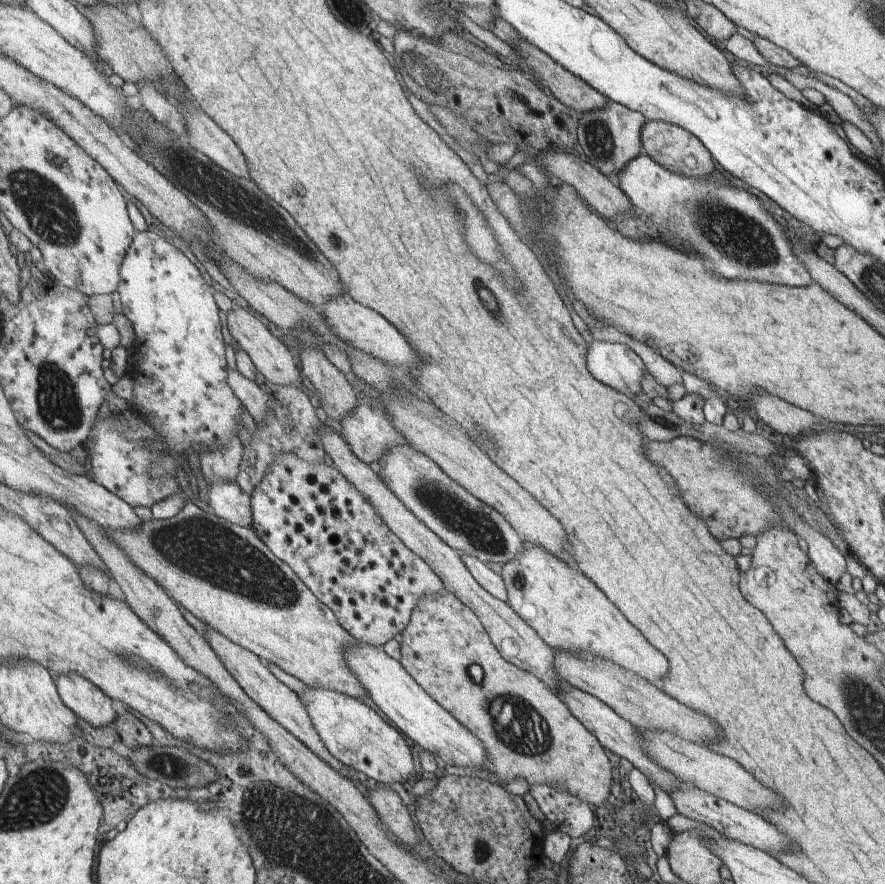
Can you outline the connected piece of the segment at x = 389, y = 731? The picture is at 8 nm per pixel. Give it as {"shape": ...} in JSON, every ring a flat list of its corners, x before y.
{"shape":[[307,686,298,696,302,699,310,720,329,753,356,774,364,778,373,778,384,786,394,782,406,782,410,776,416,778,413,750,406,744,406,738,386,720,382,720,372,708,348,695,324,687]]}

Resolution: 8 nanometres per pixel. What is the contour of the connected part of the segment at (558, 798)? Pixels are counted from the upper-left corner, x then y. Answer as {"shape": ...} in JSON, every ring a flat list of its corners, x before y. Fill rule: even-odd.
{"shape":[[534,785,528,790,546,819,557,830,578,842,592,830,594,814,583,800,548,785]]}

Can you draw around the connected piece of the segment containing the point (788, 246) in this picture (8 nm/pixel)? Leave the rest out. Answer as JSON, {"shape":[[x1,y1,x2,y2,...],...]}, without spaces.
{"shape":[[646,153,638,155,626,164,620,175,615,177,615,183,625,192,638,212,646,214,654,224,672,226,672,230,680,238,684,238,683,244,690,251,704,257,710,268,723,277,754,279,787,287,807,287,813,283,810,273,799,261,799,256,794,250,796,236,793,234,791,240,788,240,782,226,770,214,766,214,758,198,750,196,742,188,728,188,724,184,715,183,711,177,683,177,665,169]]}

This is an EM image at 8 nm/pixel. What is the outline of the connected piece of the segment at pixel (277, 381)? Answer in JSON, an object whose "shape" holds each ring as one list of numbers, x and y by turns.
{"shape":[[236,304,228,311,226,322,233,340,238,342,240,348,247,352,256,365,256,368,273,382,275,385,298,385,300,382,300,372,296,368,294,358,288,347,277,338,272,332,256,317,251,314,248,308,240,307]]}

